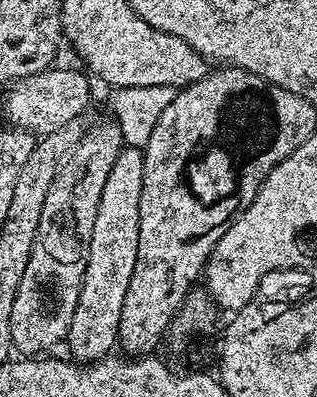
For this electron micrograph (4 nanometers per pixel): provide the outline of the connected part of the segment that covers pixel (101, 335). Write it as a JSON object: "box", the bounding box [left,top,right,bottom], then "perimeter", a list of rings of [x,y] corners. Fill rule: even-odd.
{"box":[66,149,143,363],"perimeter":[[[121,149],[110,179],[106,179],[106,187],[102,187],[98,216],[94,218],[94,235],[90,235],[86,275],[66,338],[71,360],[77,363],[97,361],[117,348],[122,302],[126,299],[126,287],[130,287],[130,275],[134,275],[134,259],[138,259],[138,199],[142,195],[143,166],[141,150]]]}

